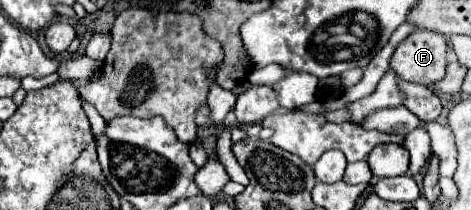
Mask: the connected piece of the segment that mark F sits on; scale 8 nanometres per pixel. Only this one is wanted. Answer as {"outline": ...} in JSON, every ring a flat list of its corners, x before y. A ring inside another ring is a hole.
{"outline":[[412,31,394,51,390,67,404,81,432,85,444,77,446,39,432,31]]}

